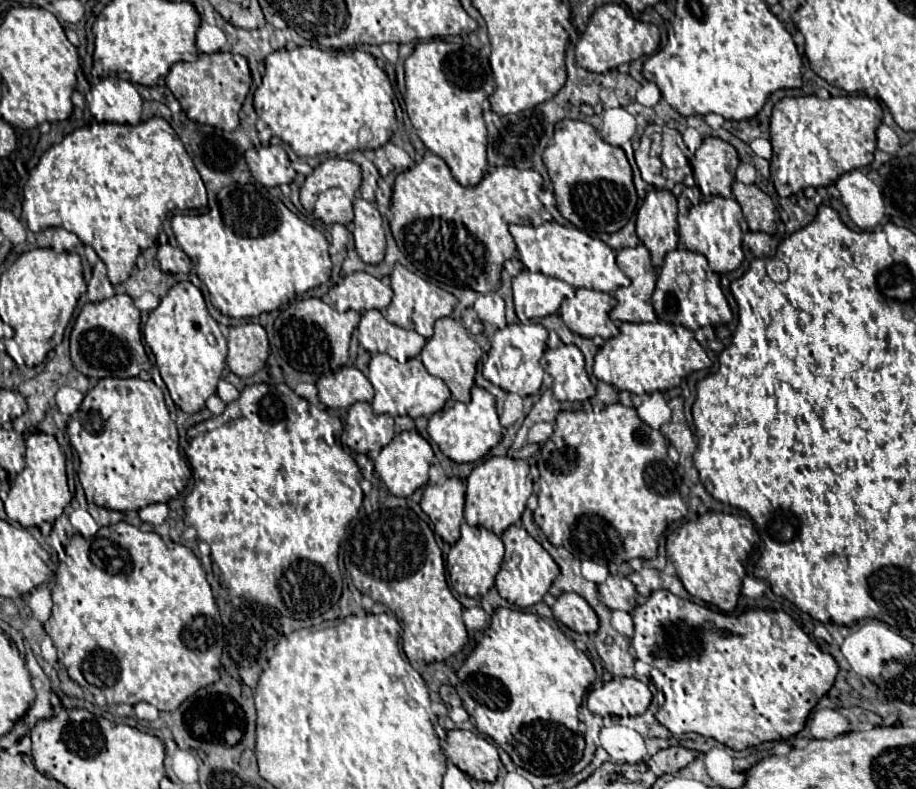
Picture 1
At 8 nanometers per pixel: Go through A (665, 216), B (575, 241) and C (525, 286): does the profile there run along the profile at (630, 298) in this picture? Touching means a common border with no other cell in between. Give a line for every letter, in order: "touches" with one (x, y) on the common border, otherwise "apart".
A: touches (649, 255)
B: touches (622, 272)
C: apart

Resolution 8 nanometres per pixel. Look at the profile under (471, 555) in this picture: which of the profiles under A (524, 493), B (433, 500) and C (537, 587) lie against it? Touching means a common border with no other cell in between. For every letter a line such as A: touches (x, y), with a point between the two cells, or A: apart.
A: touches (482, 526)
B: touches (459, 533)
C: touches (502, 559)

